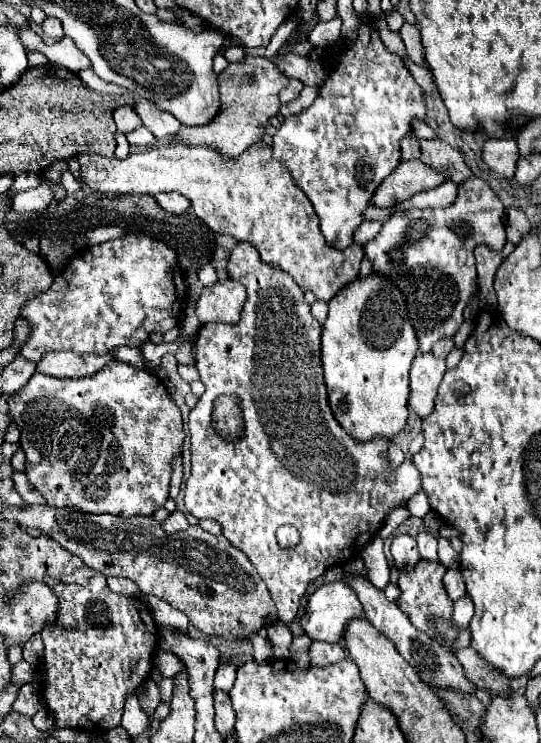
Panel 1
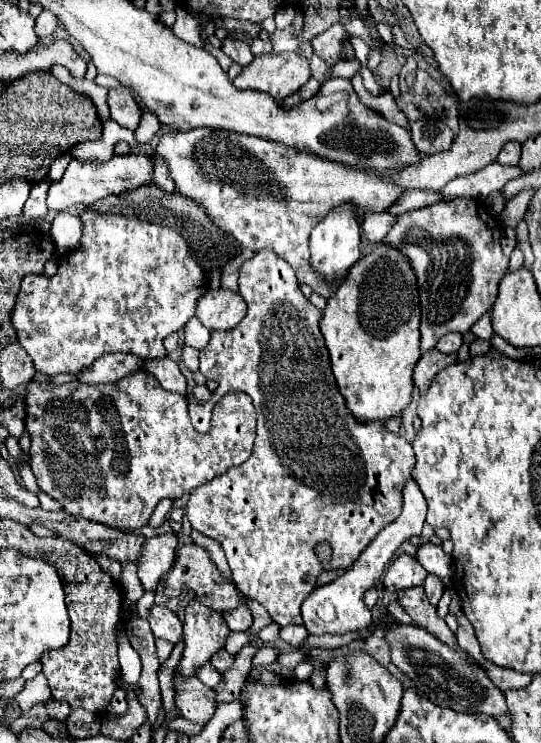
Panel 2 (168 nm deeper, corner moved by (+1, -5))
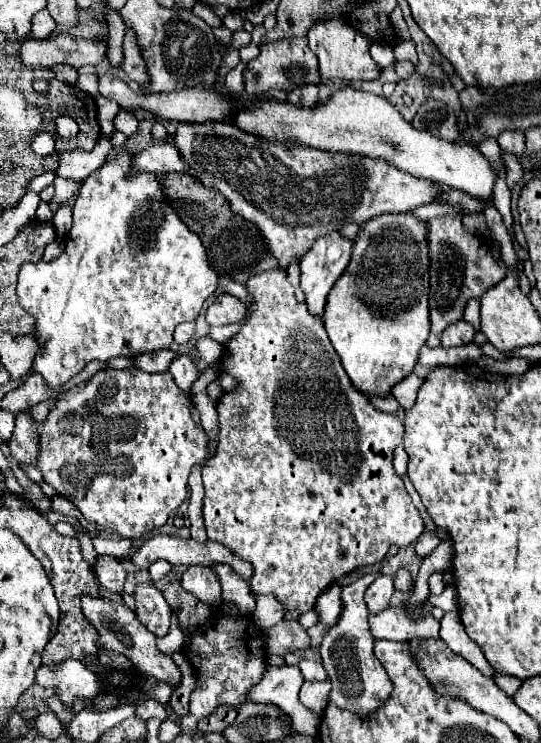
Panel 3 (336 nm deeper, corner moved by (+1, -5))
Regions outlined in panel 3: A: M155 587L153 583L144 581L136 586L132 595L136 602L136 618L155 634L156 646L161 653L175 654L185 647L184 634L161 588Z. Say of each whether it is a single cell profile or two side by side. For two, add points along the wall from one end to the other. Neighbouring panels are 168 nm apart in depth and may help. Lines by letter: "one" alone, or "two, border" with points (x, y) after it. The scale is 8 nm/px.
A: two, border (172, 613), (168, 631), (164, 635), (156, 637)

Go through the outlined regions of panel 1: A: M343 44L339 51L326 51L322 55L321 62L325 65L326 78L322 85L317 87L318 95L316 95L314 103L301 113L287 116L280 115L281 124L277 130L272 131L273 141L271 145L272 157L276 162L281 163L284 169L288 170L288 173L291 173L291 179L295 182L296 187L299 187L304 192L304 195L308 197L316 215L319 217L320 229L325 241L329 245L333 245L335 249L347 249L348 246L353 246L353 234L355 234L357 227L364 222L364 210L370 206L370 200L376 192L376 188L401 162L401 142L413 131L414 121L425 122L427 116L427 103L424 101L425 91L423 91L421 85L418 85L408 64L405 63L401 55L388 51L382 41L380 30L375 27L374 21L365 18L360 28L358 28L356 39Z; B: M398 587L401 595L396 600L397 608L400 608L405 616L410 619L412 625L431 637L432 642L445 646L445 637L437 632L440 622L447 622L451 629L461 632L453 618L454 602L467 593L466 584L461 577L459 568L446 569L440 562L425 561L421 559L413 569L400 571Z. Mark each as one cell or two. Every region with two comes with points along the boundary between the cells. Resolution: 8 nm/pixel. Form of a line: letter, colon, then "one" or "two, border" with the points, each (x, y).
A: one
B: two, border (447, 570), (443, 575), (442, 582), (445, 591), (453, 602)

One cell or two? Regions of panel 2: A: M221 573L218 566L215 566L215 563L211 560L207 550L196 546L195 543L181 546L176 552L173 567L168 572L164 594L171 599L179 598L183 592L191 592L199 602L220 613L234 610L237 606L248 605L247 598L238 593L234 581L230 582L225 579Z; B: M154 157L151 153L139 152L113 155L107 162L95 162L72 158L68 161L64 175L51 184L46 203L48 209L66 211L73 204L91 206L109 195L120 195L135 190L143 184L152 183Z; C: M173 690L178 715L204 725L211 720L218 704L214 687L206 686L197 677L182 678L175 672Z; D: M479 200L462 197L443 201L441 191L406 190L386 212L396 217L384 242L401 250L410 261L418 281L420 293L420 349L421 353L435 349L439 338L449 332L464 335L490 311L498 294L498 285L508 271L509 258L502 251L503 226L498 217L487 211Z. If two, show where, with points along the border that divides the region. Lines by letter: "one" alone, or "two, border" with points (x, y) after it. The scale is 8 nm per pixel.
A: one
B: one
C: one
D: two, border (442, 201), (418, 209), (395, 216)

